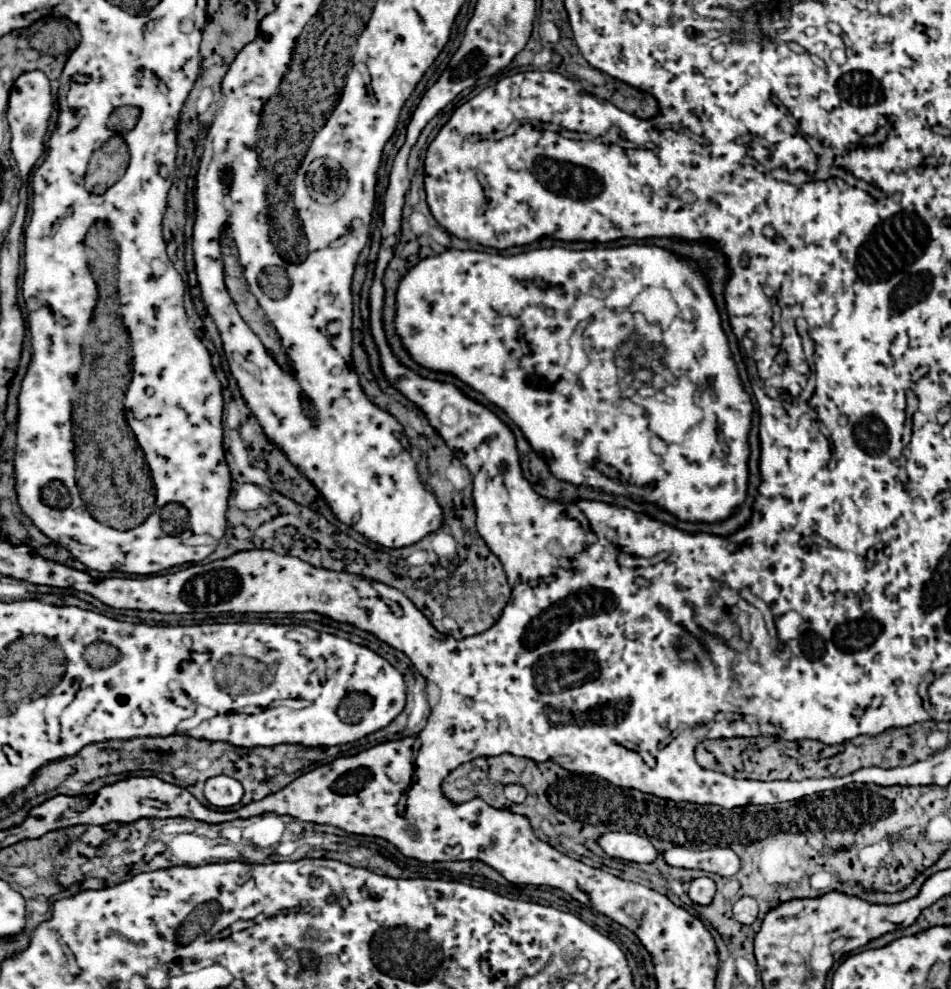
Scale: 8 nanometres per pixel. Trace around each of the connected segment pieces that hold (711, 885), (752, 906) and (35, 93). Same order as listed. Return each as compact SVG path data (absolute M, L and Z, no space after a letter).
M698 877L692 881L692 887L688 891L690 899L698 905L709 905L716 892L716 883L710 877Z
M742 897L740 901L736 901L736 905L734 905L734 919L736 921L750 925L750 923L754 923L756 917L758 917L758 905L752 897Z
M28 71L22 73L10 93L10 103L6 111L6 119L12 133L12 155L18 163L22 181L28 179L34 163L44 153L44 133L48 129L48 119L52 113L52 93L50 93L50 81L42 71Z

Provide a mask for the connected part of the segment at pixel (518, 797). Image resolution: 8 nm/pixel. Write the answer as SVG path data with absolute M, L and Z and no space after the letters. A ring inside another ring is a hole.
M508 783L504 785L504 795L512 801L512 803L522 803L526 799L526 789L522 785L516 783Z

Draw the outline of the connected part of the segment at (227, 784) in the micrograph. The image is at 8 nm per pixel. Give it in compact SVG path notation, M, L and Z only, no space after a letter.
M216 775L206 781L204 795L214 807L232 807L242 799L244 789L240 781L226 775Z

